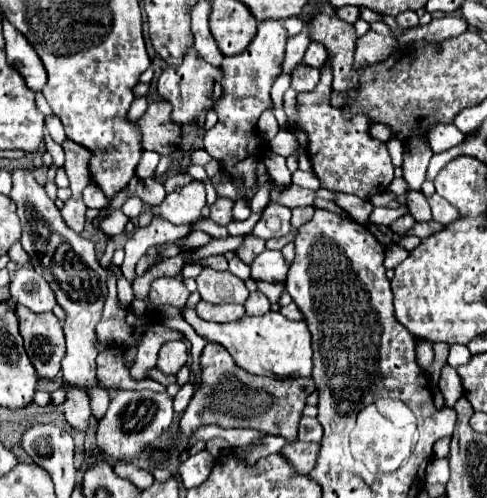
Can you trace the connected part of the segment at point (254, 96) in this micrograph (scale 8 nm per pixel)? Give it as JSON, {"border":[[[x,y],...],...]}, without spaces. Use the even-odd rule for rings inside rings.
{"border":[[[264,19],[258,23],[256,39],[250,43],[248,51],[240,55],[224,57],[224,83],[222,97],[216,101],[214,111],[218,111],[218,123],[206,131],[204,149],[220,161],[222,169],[230,177],[244,177],[246,187],[252,187],[256,181],[256,161],[266,157],[268,145],[258,137],[256,123],[264,109],[272,107],[270,87],[280,75],[280,63],[284,61],[284,47],[288,33],[278,19]]]}

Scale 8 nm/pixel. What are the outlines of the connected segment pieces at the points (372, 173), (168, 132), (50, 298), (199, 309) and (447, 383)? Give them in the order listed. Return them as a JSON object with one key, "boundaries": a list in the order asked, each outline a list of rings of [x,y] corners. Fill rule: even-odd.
{"boundaries":[[[[328,63],[320,67],[320,83],[314,91],[298,93],[296,97],[296,113],[298,125],[302,127],[308,149],[306,155],[312,163],[312,171],[320,179],[322,187],[330,191],[344,191],[354,193],[362,199],[370,199],[376,193],[382,193],[394,179],[394,165],[388,153],[386,143],[374,139],[370,135],[372,121],[368,115],[354,113],[348,117],[344,107],[334,107],[330,103],[332,95],[332,69]]],[[[154,101],[148,111],[136,121],[136,129],[142,135],[142,147],[168,155],[180,147],[180,127],[170,121],[170,107],[164,101]]],[[[32,267],[18,269],[12,275],[10,295],[18,305],[24,305],[34,313],[52,311],[56,305],[56,297],[54,297],[54,291],[50,289],[48,281]]],[[[200,301],[196,305],[196,313],[200,319],[216,321],[216,323],[232,323],[246,315],[244,305],[212,305],[206,301]]],[[[448,363],[442,367],[442,375],[440,375],[440,381],[438,381],[442,393],[444,393],[444,403],[454,407],[456,399],[460,399],[464,395],[462,391],[462,383],[460,383],[460,377],[456,373],[454,367],[450,367]]]]}

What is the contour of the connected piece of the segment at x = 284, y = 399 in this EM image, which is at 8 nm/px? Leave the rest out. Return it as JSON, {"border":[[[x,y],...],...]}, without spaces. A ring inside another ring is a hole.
{"border":[[[206,343],[202,357],[202,389],[196,391],[188,411],[182,415],[178,433],[182,437],[192,437],[198,427],[220,425],[228,427],[254,427],[268,435],[282,435],[288,441],[296,439],[298,419],[306,405],[306,397],[314,391],[312,379],[276,379],[260,377],[240,369],[232,355],[220,343]]]}

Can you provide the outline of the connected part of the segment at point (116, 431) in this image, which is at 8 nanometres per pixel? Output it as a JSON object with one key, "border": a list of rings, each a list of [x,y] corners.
{"border":[[[118,391],[118,395],[110,401],[106,415],[98,423],[96,431],[96,447],[110,461],[134,461],[146,445],[154,443],[172,423],[172,399],[168,393],[154,391]]]}

